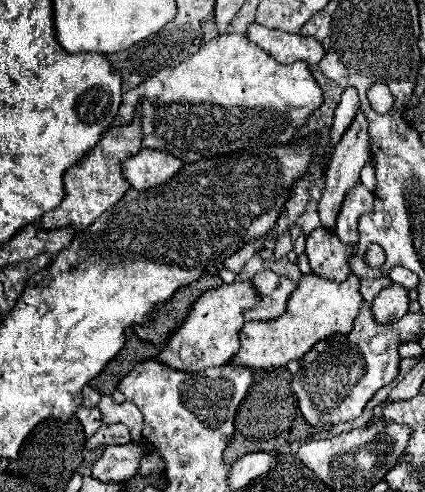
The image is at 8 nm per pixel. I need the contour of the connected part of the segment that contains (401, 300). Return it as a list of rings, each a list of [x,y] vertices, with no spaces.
[[[390,284],[376,296],[372,310],[376,322],[382,324],[402,318],[402,314],[408,312],[408,290],[400,284]]]

